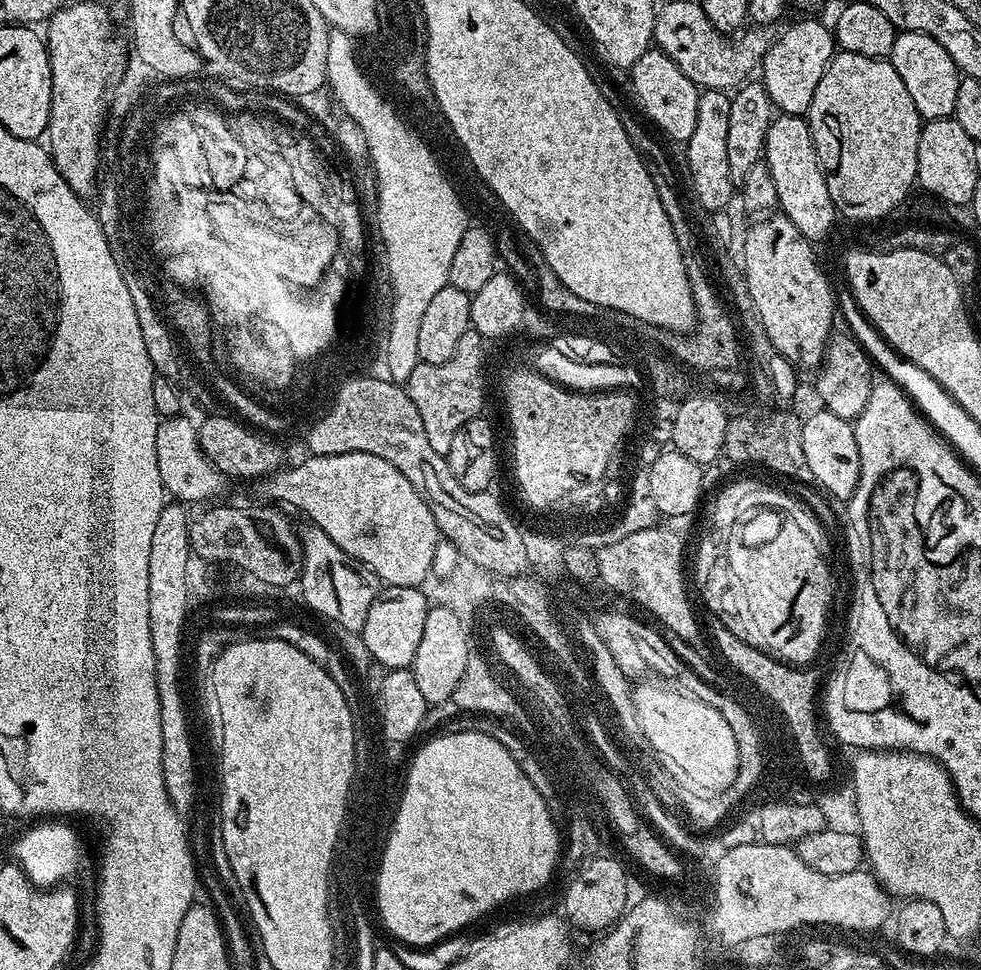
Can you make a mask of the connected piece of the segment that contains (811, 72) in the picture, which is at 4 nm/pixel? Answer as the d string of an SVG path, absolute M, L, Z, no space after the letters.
M800 18L797 24L792 24L780 37L773 39L768 45L768 52L764 55L762 61L762 72L764 68L764 76L762 75L762 83L764 85L764 93L773 105L781 113L790 116L804 116L807 113L810 102L814 102L814 89L818 86L818 82L822 82L822 74L826 74L826 66L831 62L834 53L837 51L838 45L834 39L834 32L831 27L828 28L818 21L812 20L816 18Z

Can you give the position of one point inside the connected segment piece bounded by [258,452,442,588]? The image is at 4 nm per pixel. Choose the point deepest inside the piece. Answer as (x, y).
(365, 506)

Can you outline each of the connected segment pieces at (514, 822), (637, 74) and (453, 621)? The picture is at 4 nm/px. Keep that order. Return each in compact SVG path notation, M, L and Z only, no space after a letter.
M455 732L454 734L450 734L449 736L442 736L439 734L433 735L434 738L429 744L424 744L420 749L416 752L416 757L412 760L412 765L406 768L406 779L402 784L402 791L400 794L399 804L395 807L395 817L391 822L391 829L388 834L387 844L384 847L384 856L381 858L380 868L380 909L384 908L384 913L382 913L382 922L384 923L385 929L389 933L392 932L397 941L403 942L409 946L433 946L439 944L445 938L451 937L452 932L456 932L459 928L464 928L467 924L472 924L475 922L479 916L484 916L487 912L492 912L495 910L499 904L504 904L507 900L512 900L515 896L528 896L531 892L536 892L540 887L543 886L544 883L547 882L548 879L552 876L552 871L558 868L558 861L562 856L562 832L556 829L556 824L552 821L552 816L554 816L553 809L548 807L548 804L544 800L544 792L538 787L537 781L532 780L528 777L524 771L521 770L520 764L518 762L514 762L514 758L508 753L506 750L506 746L502 746L498 743L494 738L490 738L486 734L482 734L481 732Z
M653 46L649 48L630 70L632 76L632 92L640 99L644 112L660 127L659 131L671 141L687 142L690 134L694 134L694 126L698 122L698 98L701 89L696 87L676 63L665 52Z
M429 607L426 614L426 630L422 630L422 642L418 642L418 654L414 654L414 662L410 669L414 674L414 682L418 682L422 698L426 698L429 706L444 703L447 705L451 701L454 690L466 670L467 648L470 645L468 631L470 631L469 625L463 624L453 610L448 607Z

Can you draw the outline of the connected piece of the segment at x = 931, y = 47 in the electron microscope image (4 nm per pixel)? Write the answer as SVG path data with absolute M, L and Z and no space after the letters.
M900 32L896 37L890 57L894 70L898 70L898 78L906 86L910 98L914 98L914 106L918 110L921 121L947 120L952 116L954 102L958 98L958 86L962 73L956 67L954 58L930 38L925 32Z

